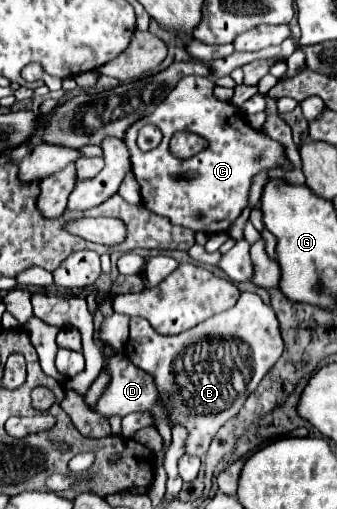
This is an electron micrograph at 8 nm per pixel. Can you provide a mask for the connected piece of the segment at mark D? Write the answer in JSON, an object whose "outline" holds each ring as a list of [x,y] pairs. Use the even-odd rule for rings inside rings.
{"outline":[[[117,354],[113,358],[105,358],[105,368],[111,372],[113,380],[107,388],[107,392],[99,398],[97,406],[93,408],[95,412],[103,414],[105,418],[119,414],[119,416],[127,416],[131,412],[149,412],[155,420],[155,428],[159,430],[159,434],[165,440],[165,446],[171,444],[171,432],[167,432],[167,420],[169,420],[169,408],[165,408],[161,404],[161,396],[159,390],[155,388],[155,380],[151,380],[151,376],[143,370],[139,370],[135,364],[131,364],[129,358],[125,358],[123,354]]]}

